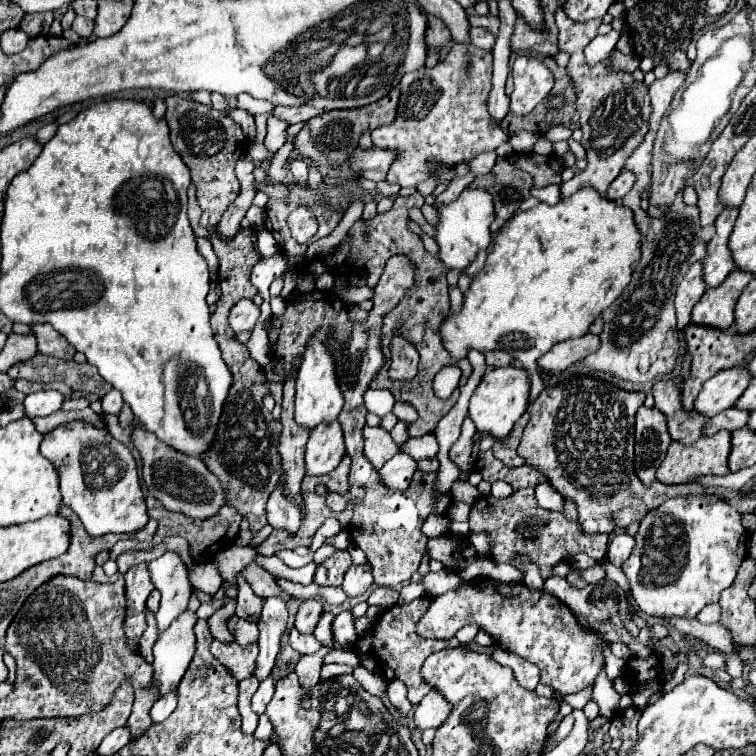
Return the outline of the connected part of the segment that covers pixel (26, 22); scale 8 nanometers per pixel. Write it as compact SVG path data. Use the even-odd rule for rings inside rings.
M52 11L24 15L24 19L20 23L20 29L26 31L28 37L36 37L36 35L44 35L44 31L50 27L52 21L54 21L54 13Z

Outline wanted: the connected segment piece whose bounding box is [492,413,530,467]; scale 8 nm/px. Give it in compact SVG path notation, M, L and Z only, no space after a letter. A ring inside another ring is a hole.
M524 413L520 419L518 419L518 423L514 425L514 429L508 433L508 437L504 437L504 439L496 439L496 443L494 443L494 447L492 447L492 451L494 451L494 455L504 463L504 465L524 465L524 459L520 459L520 455L516 453L516 447L518 447L518 443L520 443L520 437L522 437L522 431L524 431L524 427L526 427L526 423L528 423L528 413Z

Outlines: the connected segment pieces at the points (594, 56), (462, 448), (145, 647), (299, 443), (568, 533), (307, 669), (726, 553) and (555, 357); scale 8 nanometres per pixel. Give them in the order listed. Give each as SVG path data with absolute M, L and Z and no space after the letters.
M612 29L608 35L598 35L594 41L590 41L588 47L584 49L586 63L588 63L588 65L596 65L596 63L604 61L604 59L612 53L612 49L616 47L618 37L620 37L620 33Z
M466 417L462 423L462 435L450 449L450 459L462 469L462 473L472 469L470 459L472 459L472 435L474 433L476 433L476 427L474 427L472 419Z
M146 609L146 623L148 623L148 629L140 637L140 653L148 663L152 663L154 660L152 649L159 637L159 632L154 623L154 613L150 609Z
M292 369L292 375L284 381L284 403L282 403L282 435L280 435L280 455L282 455L282 467L286 471L286 495L294 497L298 505L302 507L302 497L300 497L300 483L304 477L304 447L308 441L308 433L304 427L296 427L292 419L294 411L294 381L296 379L296 369Z
M520 489L510 497L480 497L470 511L470 529L474 531L490 531L492 533L492 557L498 563L506 563L514 553L528 555L542 571L542 577L550 577L550 569L560 561L570 561L576 553L588 553L594 559L602 559L606 555L608 535L586 535L578 523L568 513L550 511L542 507L530 507L530 499L526 497L530 491Z
M328 647L320 649L318 653L314 655L302 655L300 661L296 663L296 675L300 677L300 683L302 687L310 687L312 683L316 685L316 681L320 679L320 667L322 667L322 659L324 655L331 653L332 650Z
M700 493L664 501L640 521L634 551L622 563L636 607L656 617L696 617L702 607L718 601L722 589L732 585L736 571L746 557L746 543L748 531L742 527L742 515L728 499L716 499L714 493Z
M592 333L556 343L546 355L538 359L538 367L544 371L552 371L552 373L564 371L572 363L584 359L584 355L590 355L592 351L596 351L596 347L600 347L600 337Z

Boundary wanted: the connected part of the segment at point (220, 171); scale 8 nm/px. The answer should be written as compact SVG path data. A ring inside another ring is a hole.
M178 95L166 97L166 121L170 127L170 139L176 153L188 165L192 181L196 183L196 197L202 211L210 213L210 225L216 225L226 211L226 207L240 193L240 181L234 175L234 165L248 149L246 137L238 123L224 117L210 105L196 103L192 99L182 99Z

